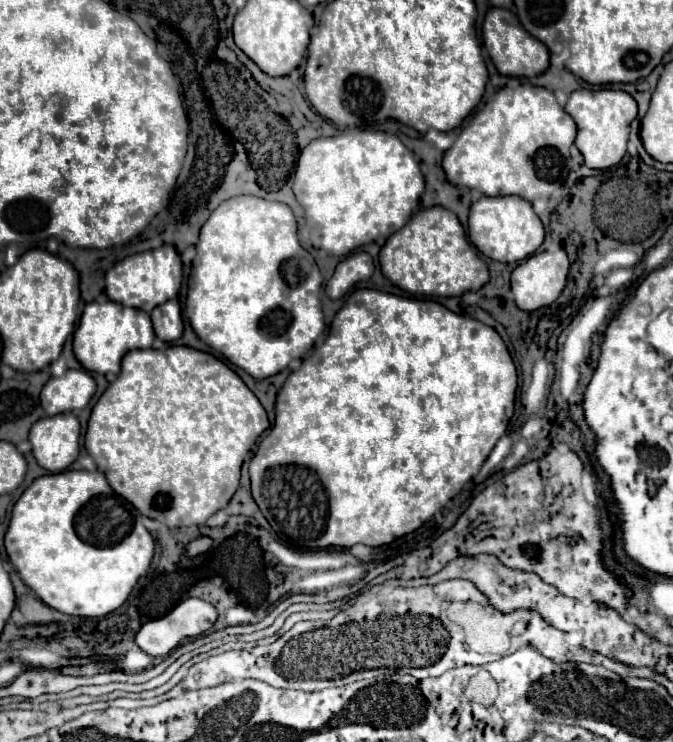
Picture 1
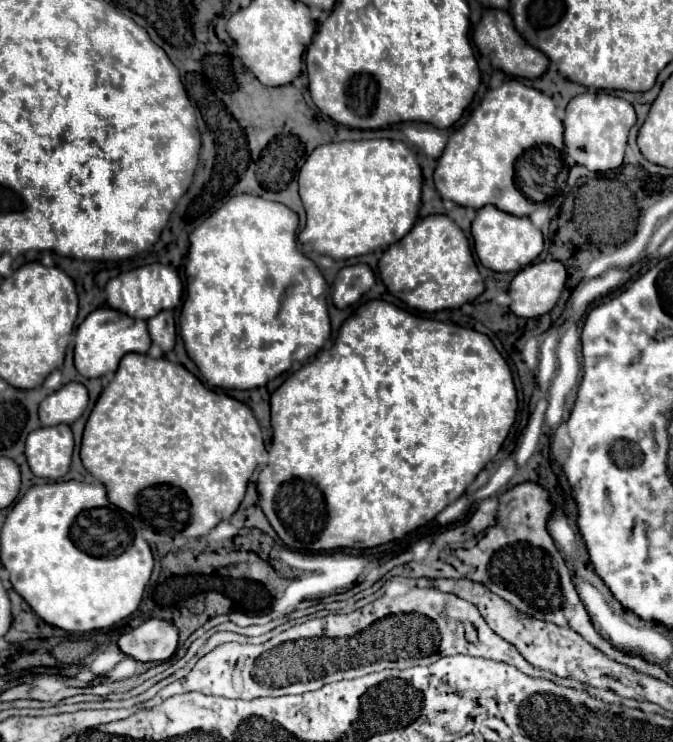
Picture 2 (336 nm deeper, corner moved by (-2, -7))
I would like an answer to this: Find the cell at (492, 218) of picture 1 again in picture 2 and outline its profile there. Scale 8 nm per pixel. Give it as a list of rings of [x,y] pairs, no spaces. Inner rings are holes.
[[[492,205],[478,209],[476,219],[472,221],[472,239],[474,239],[476,257],[480,259],[480,263],[492,271],[504,271],[504,273],[520,271],[522,267],[530,265],[544,249],[544,237],[528,217],[508,215]]]

